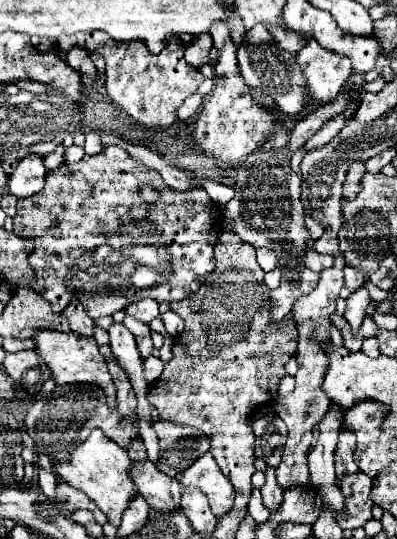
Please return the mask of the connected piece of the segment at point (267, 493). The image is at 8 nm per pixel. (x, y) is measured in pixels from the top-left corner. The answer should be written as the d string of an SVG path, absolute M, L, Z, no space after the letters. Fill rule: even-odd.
M267 468L267 470L265 470L265 476L267 476L267 482L265 482L265 486L261 488L263 502L265 502L265 506L267 506L271 512L277 512L279 506L283 504L283 490L279 488L279 484L277 484L277 480L275 480L275 470L273 470L273 468Z

